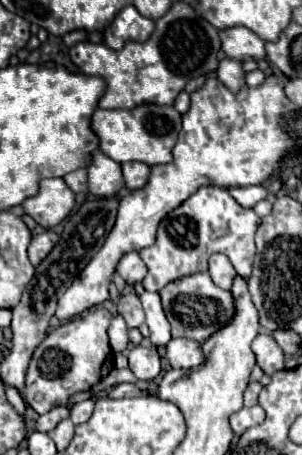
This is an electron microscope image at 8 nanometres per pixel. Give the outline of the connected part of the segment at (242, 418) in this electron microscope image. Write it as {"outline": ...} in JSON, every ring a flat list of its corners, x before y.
{"outline":[[252,406,252,408,242,408,230,416,230,426,236,436,244,434,248,428,262,424,266,418,266,412,262,406]]}

